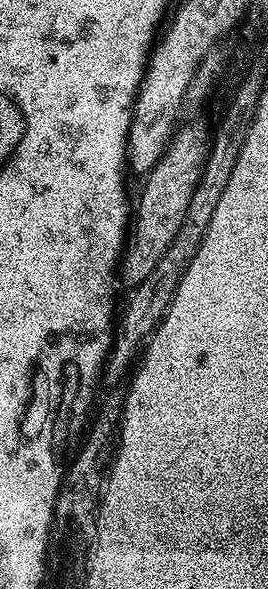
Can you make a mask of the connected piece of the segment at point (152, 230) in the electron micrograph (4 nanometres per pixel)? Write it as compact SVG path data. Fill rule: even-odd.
M203 121L184 124L174 133L169 141L166 152L161 156L152 170L146 175L145 186L141 192L139 208L135 210L136 218L133 222L129 247L122 255L119 274L122 281L129 288L140 285L147 275L155 270L159 259L167 252L175 240L183 219L186 218L191 197L198 186L202 168L209 154L211 132L207 130ZM137 214L139 218L137 219Z

